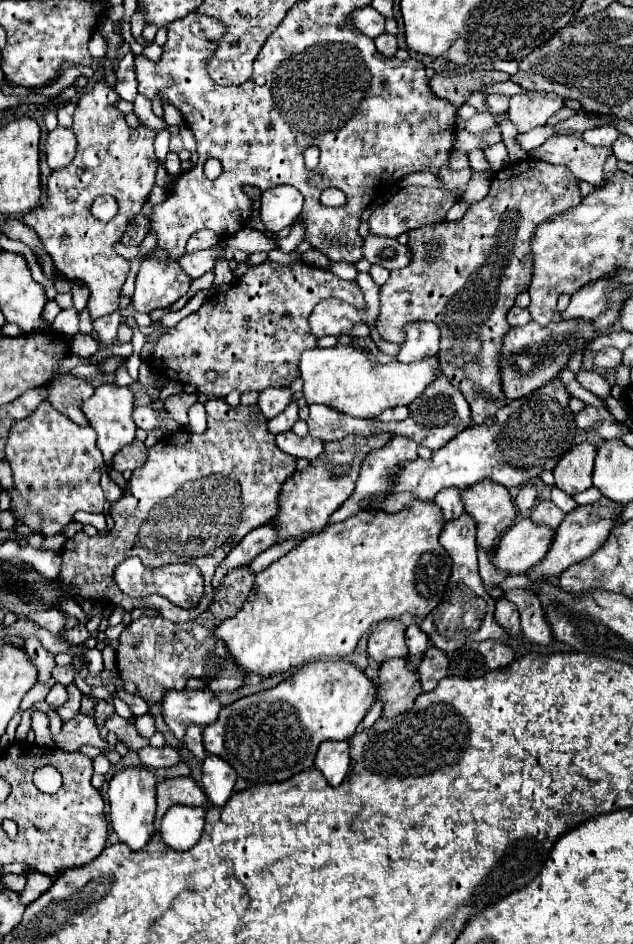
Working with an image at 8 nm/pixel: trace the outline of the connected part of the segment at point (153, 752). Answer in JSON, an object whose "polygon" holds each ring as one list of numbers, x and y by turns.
{"polygon":[[142,747,138,751,142,765,152,767,152,769,160,769,160,767,172,767,176,763,180,763,180,755,176,749,172,747,162,747,162,749,154,749,154,747]]}

